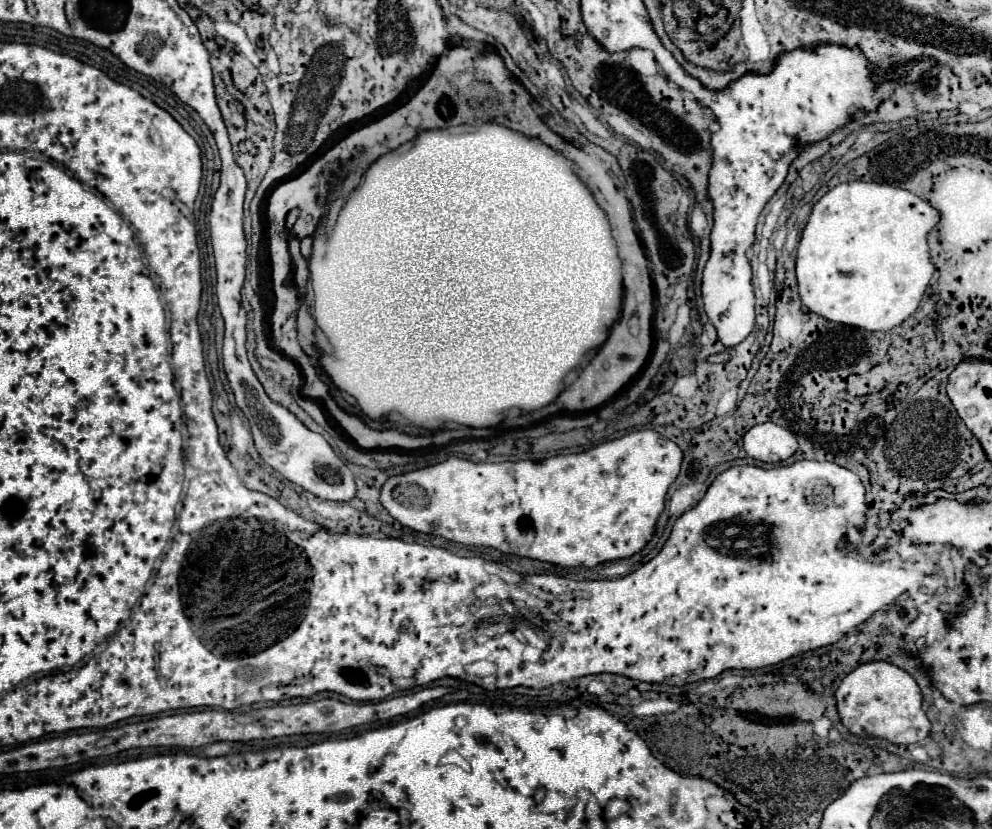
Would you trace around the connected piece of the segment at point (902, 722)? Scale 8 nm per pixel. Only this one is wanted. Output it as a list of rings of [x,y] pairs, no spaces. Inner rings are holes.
[[[886,661],[862,663],[850,671],[834,693],[842,725],[862,739],[878,737],[890,743],[920,743],[930,733],[930,721],[922,711],[922,693],[916,681],[902,669]]]

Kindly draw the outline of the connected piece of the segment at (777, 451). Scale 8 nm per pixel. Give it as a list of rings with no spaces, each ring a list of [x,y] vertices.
[[[760,423],[744,435],[744,451],[758,461],[780,463],[798,451],[798,441],[776,423]]]

